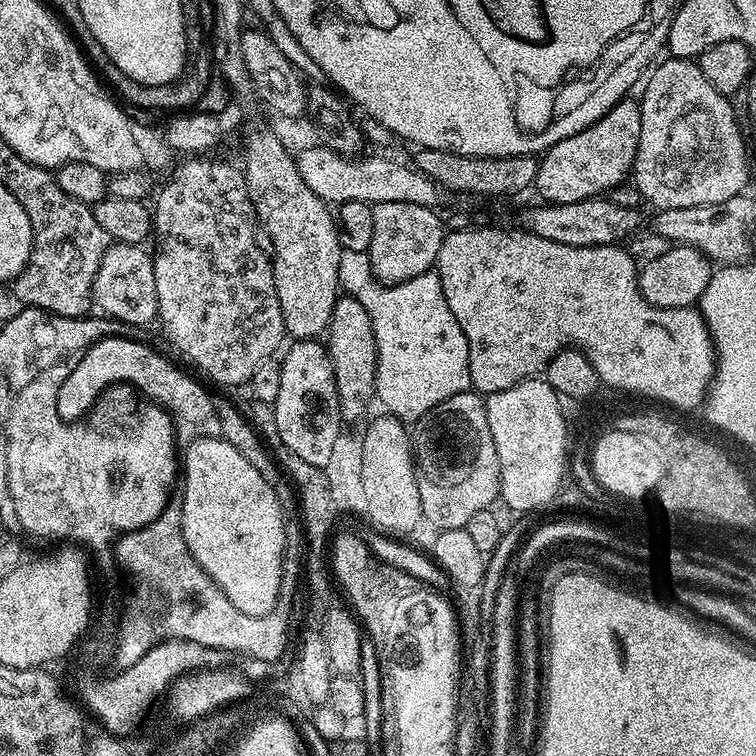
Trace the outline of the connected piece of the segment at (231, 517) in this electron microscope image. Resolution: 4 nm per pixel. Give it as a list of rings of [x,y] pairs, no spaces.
[[[200,438],[187,445],[182,456],[182,488],[184,484],[184,527],[185,542],[194,558],[217,583],[226,598],[230,600],[243,614],[266,616],[275,610],[276,600],[280,597],[280,579],[284,573],[284,515],[278,506],[278,498],[274,490],[238,454],[234,446],[225,440]]]

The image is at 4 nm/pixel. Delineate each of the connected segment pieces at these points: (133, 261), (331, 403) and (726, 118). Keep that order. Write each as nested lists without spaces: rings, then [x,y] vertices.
[[[118,244],[109,245],[99,264],[92,284],[92,296],[95,307],[100,308],[105,317],[126,321],[145,327],[157,317],[157,291],[154,283],[154,270],[151,253],[141,245]]]
[[[319,339],[296,340],[290,344],[287,345],[288,353],[286,348],[280,360],[282,383],[278,386],[278,398],[274,405],[278,434],[286,447],[303,462],[324,470],[342,433],[334,366],[327,347]]]
[[[667,59],[651,69],[644,96],[639,97],[642,134],[638,138],[634,185],[645,201],[657,204],[660,210],[726,202],[743,193],[750,181],[750,174],[744,170],[750,160],[743,156],[732,120],[736,108],[708,81],[695,59]]]

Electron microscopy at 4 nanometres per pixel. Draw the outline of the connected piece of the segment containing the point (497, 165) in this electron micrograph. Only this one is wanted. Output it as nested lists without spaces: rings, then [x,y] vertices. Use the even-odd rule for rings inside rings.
[[[419,149],[415,167],[451,193],[476,194],[478,196],[510,196],[530,188],[536,180],[539,161],[533,156],[468,156],[450,151]]]

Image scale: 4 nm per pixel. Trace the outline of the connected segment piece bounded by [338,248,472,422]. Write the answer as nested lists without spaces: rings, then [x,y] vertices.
[[[343,248],[338,262],[338,280],[341,291],[354,294],[372,317],[377,348],[374,396],[384,403],[385,413],[405,422],[415,422],[434,406],[446,402],[446,398],[454,398],[454,394],[462,394],[472,388],[468,339],[466,334],[462,334],[462,326],[458,326],[458,318],[450,314],[446,294],[442,294],[441,278],[434,270],[413,276],[402,283],[386,285],[374,276],[367,253]]]

